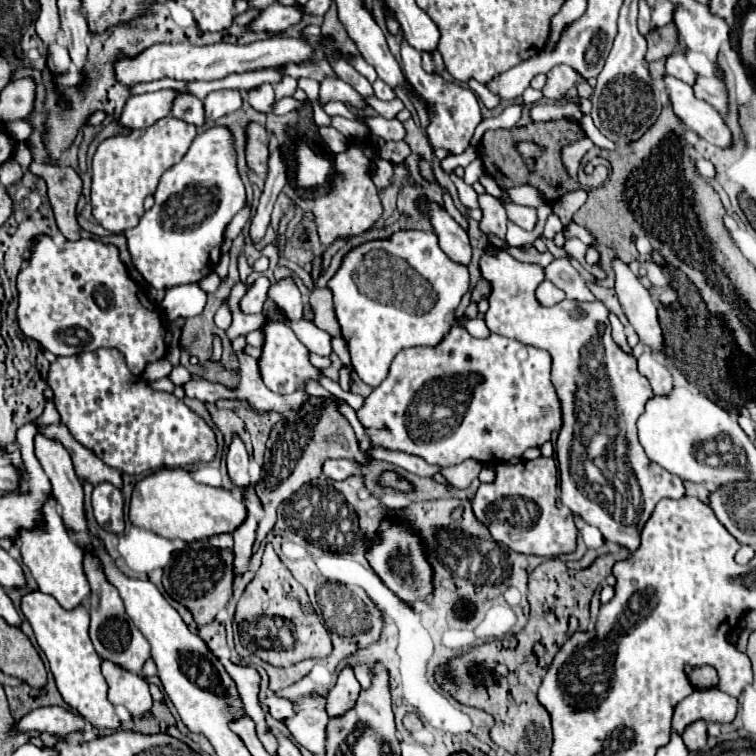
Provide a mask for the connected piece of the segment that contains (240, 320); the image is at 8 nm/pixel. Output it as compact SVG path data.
M234 312L234 322L232 326L226 330L226 336L228 340L232 342L236 336L240 336L242 332L248 334L252 330L258 330L262 328L262 316L248 316L248 314L242 314L242 312Z

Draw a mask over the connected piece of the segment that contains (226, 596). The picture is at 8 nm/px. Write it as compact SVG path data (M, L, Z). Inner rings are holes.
M208 540L192 542L184 550L174 552L172 564L164 570L164 590L174 596L176 602L190 608L196 624L210 624L214 616L226 608L232 596L234 580L234 554L230 550L214 550Z

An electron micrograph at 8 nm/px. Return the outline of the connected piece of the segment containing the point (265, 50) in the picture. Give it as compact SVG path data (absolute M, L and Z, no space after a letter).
M268 38L260 42L252 42L246 46L236 44L210 44L210 46L194 46L194 44L156 44L144 50L136 58L116 60L116 78L124 84L138 84L138 82L152 82L160 78L174 78L174 80L218 80L230 74L266 70L266 68L282 68L290 62L300 64L308 62L314 56L314 48L306 38Z

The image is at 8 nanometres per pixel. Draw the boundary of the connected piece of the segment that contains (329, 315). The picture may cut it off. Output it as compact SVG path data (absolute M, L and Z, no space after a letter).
M316 288L310 294L310 306L314 310L314 324L322 330L326 330L334 340L332 340L332 348L334 352L342 358L342 362L346 366L350 366L350 356L346 350L346 342L342 342L342 334L340 334L340 324L336 320L336 312L334 312L334 302L332 302L332 292L328 288Z

